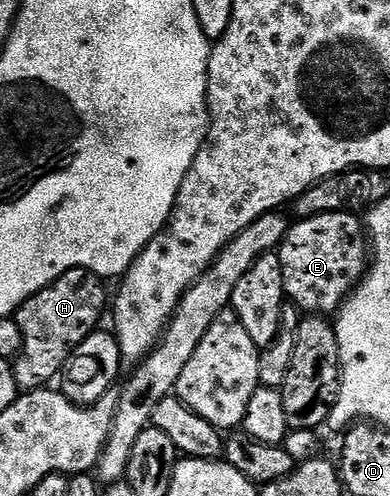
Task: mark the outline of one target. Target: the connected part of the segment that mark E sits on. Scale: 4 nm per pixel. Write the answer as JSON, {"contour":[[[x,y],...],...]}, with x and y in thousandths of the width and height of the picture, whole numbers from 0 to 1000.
{"contour":[[[908,427],[826,429],[810,438],[759,444],[744,456],[731,482],[710,504],[721,522],[721,546],[731,554],[736,607],[787,635],[849,635],[890,605],[892,591],[931,565],[946,540],[946,488],[936,454]]]}

